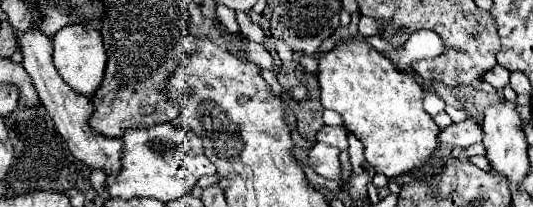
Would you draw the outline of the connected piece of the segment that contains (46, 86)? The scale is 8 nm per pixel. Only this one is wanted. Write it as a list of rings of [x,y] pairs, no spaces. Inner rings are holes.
[[[33,29],[33,31],[27,31],[27,33],[19,33],[19,45],[21,45],[21,51],[23,51],[23,67],[31,75],[41,103],[45,105],[47,113],[51,113],[51,119],[53,119],[57,131],[61,133],[61,137],[67,141],[71,153],[79,161],[83,161],[89,169],[101,169],[107,175],[119,175],[121,167],[123,167],[121,165],[123,141],[121,139],[103,137],[103,135],[99,135],[99,133],[89,129],[87,119],[93,113],[91,99],[87,95],[81,95],[81,93],[73,91],[63,81],[63,77],[59,75],[59,71],[55,69],[53,59],[51,59],[51,53],[53,53],[51,39],[45,37],[43,33],[39,33],[37,29]]]

